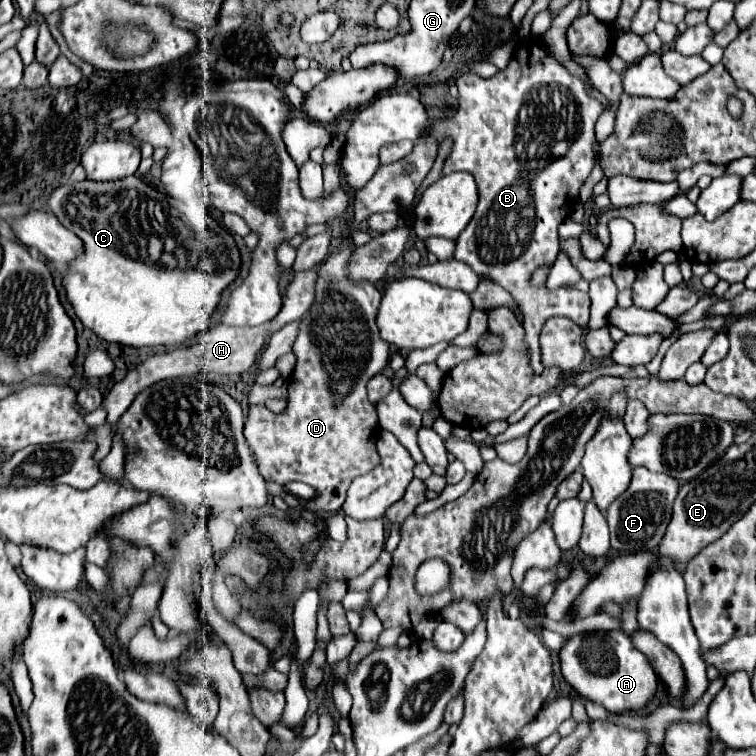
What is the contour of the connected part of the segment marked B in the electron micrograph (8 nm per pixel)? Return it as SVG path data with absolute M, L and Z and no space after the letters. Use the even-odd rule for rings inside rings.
M527 39L527 47L519 47L515 57L509 61L507 69L505 71L499 71L497 75L485 79L485 77L479 77L475 73L463 73L459 79L457 79L457 87L459 87L459 109L453 113L453 115L447 115L443 117L441 121L437 121L431 129L431 135L441 141L445 135L453 137L453 151L449 155L449 159L445 161L443 165L443 173L451 173L451 171L469 171L475 181L477 181L477 187L479 187L479 205L477 205L477 211L473 215L473 219L469 221L467 229L463 229L463 233L455 239L455 253L453 257L459 259L459 261L465 261L473 271L477 271L481 277L489 277L491 281L499 283L503 289L507 289L513 299L517 301L517 305L521 307L523 315L525 315L525 323L523 323L523 329L525 329L525 345L527 345L527 353L529 353L529 365L531 369L535 369L535 373L543 373L543 365L537 363L537 355L539 355L539 333L541 333L541 327L545 325L545 321L549 317L567 317L571 321L575 321L579 327L587 327L587 321L589 321L589 297L587 293L579 293L575 289L557 289L555 293L547 291L547 289L531 289L529 287L529 275L533 273L533 269L541 263L553 263L559 255L559 233L557 233L557 227L563 223L563 219L573 211L573 207L577 205L577 199L579 199L579 189L581 185L585 183L587 175L591 173L593 165L595 165L595 153L593 153L593 143L595 143L595 121L597 117L601 115L603 107L599 101L591 99L587 93L585 93L585 85L583 81L579 81L577 77L569 75L567 69L563 65L559 65L545 49L539 41L533 41L533 39Z

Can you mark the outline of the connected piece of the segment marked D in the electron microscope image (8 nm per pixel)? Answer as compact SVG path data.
M349 239L347 243L339 245L323 265L317 267L317 297L309 317L305 315L305 319L301 321L299 337L293 345L297 365L289 379L289 399L285 413L273 415L265 405L252 405L245 423L245 439L257 459L261 475L267 481L279 483L281 487L291 481L301 481L319 491L319 497L309 503L311 513L339 509L345 501L345 493L351 481L359 475L369 473L379 463L379 455L375 451L377 435L373 435L377 411L367 399L367 381L377 373L383 373L389 359L389 343L379 337L379 327L375 323L381 301L377 287L371 283L353 285L345 279L347 257L353 253L353 249L355 245Z

